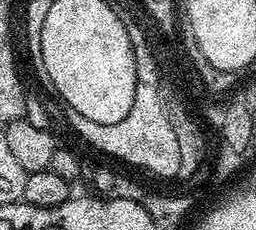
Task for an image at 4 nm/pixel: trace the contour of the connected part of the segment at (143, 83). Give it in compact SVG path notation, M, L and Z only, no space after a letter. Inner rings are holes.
M133 44L136 62L136 88L134 89L134 105L130 105L130 113L122 117L122 121L114 121L114 125L102 125L98 121L90 121L90 117L82 117L82 113L68 111L68 123L93 147L112 159L121 159L132 167L141 167L144 171L163 179L165 175L176 171L177 152L168 119L161 110L160 99L156 99L156 71L152 71L152 63L148 63L148 51L142 45Z

